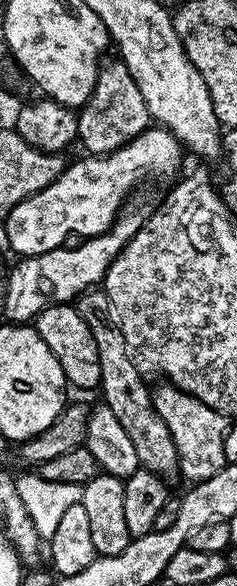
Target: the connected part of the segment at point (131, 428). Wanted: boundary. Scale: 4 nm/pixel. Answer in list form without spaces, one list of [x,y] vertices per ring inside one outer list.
[[[90,288],[76,297],[74,307],[86,326],[90,326],[90,334],[94,334],[94,342],[98,346],[98,363],[102,366],[102,378],[98,389],[102,394],[102,403],[114,410],[114,418],[126,430],[130,442],[134,442],[134,450],[138,453],[141,468],[158,474],[166,482],[172,482],[180,476],[180,455],[178,446],[174,446],[174,438],[170,438],[170,430],[166,422],[162,422],[162,414],[152,401],[153,389],[148,388],[146,381],[140,377],[137,357],[128,347],[122,330],[116,324],[116,315],[112,312],[110,298],[99,288]]]

